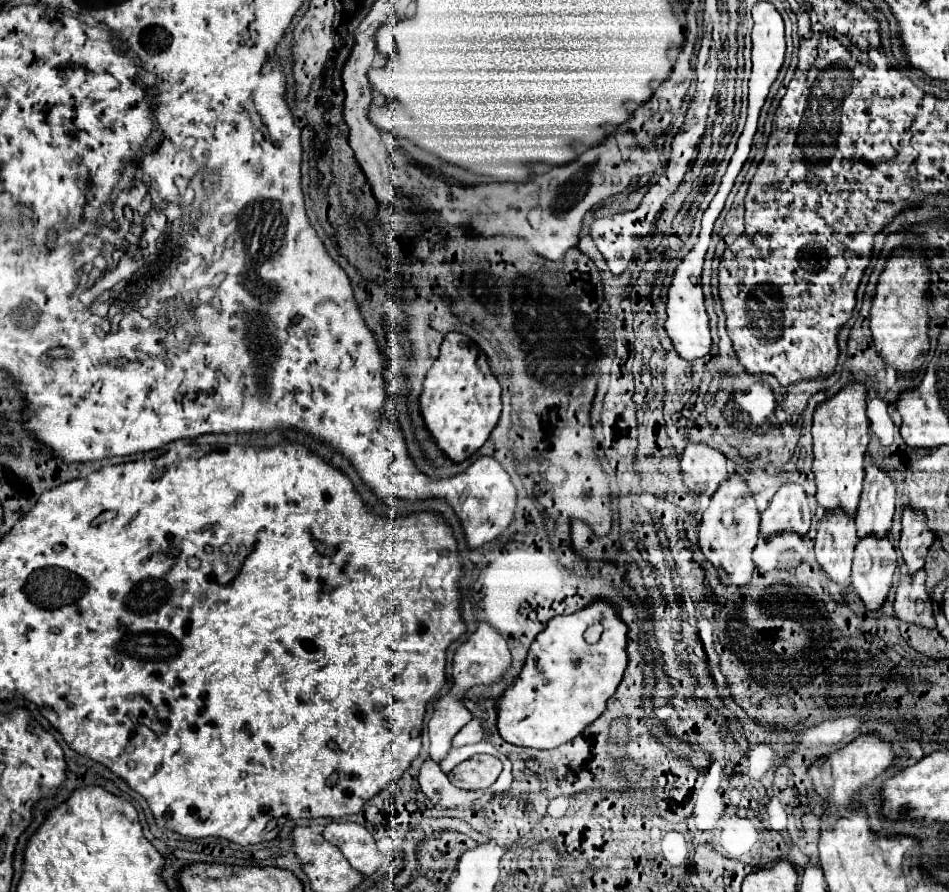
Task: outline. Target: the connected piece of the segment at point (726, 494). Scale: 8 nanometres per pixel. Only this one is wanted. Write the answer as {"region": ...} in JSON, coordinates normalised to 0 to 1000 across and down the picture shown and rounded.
{"region":[[[770,533],[764,544],[749,557],[749,566],[741,575],[741,584],[737,589],[734,598],[734,613],[743,620],[743,627],[753,636],[762,638],[766,645],[760,647],[760,656],[764,658],[787,658],[793,647],[793,629],[791,618],[798,611],[800,602],[800,573],[796,568],[793,555],[789,555],[789,548],[785,539],[781,539],[781,533]]]}

